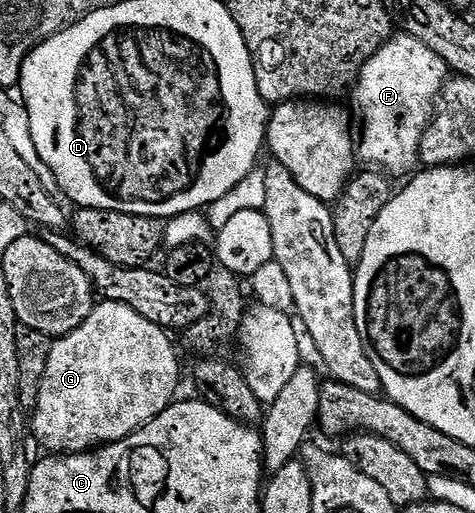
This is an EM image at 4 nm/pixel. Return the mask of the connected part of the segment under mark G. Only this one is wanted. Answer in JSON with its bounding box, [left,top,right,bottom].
[33,300,179,455]

